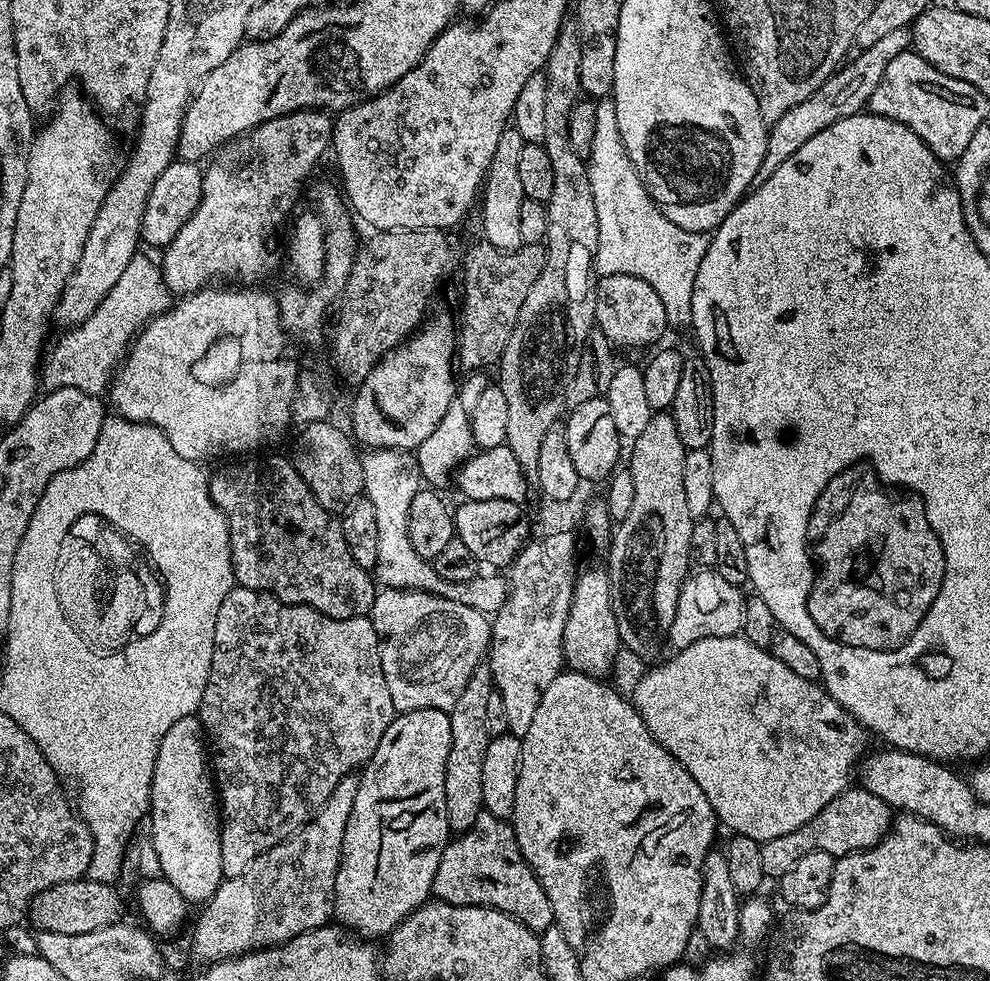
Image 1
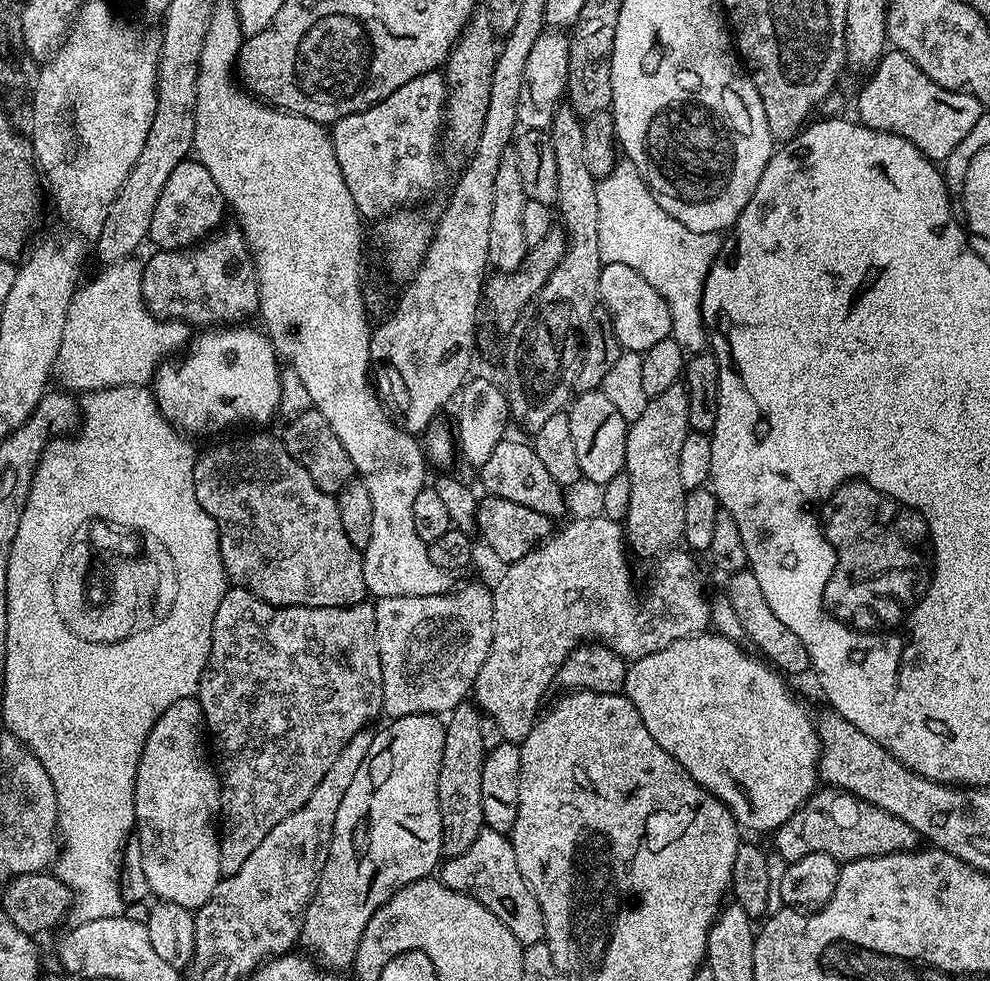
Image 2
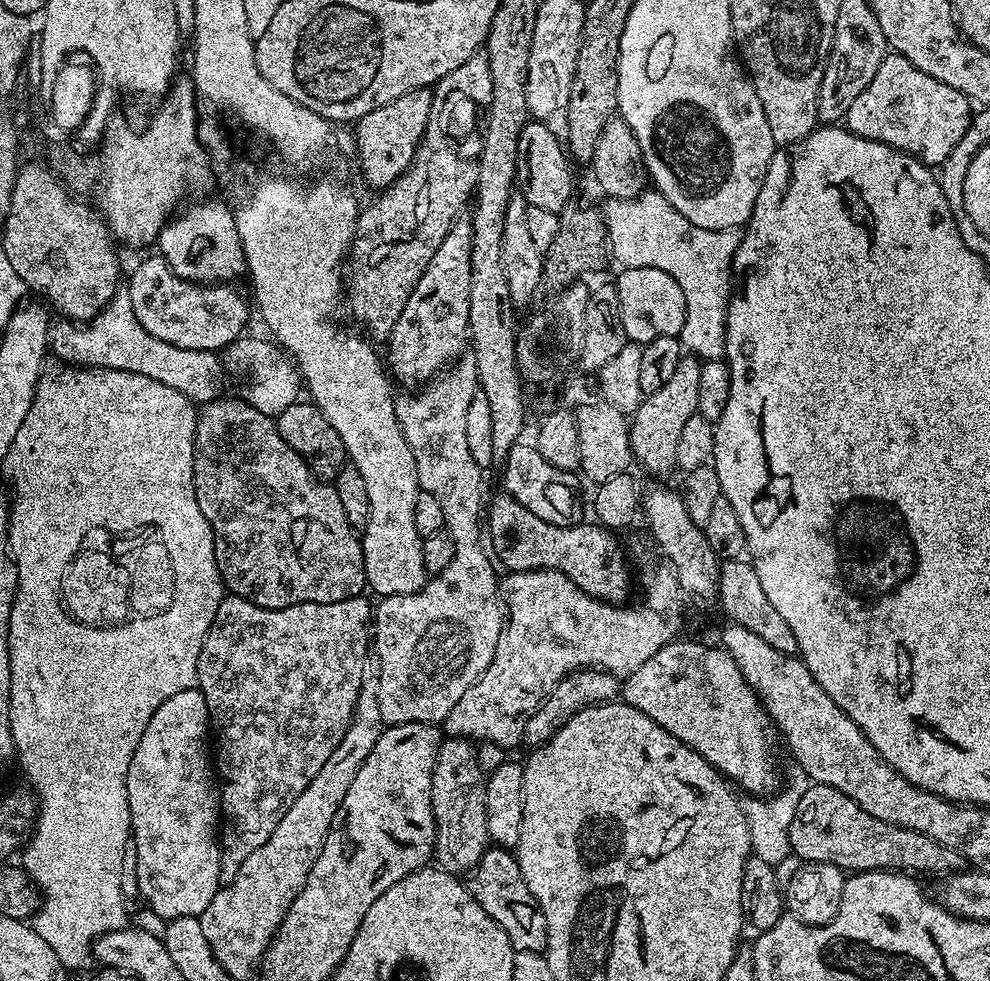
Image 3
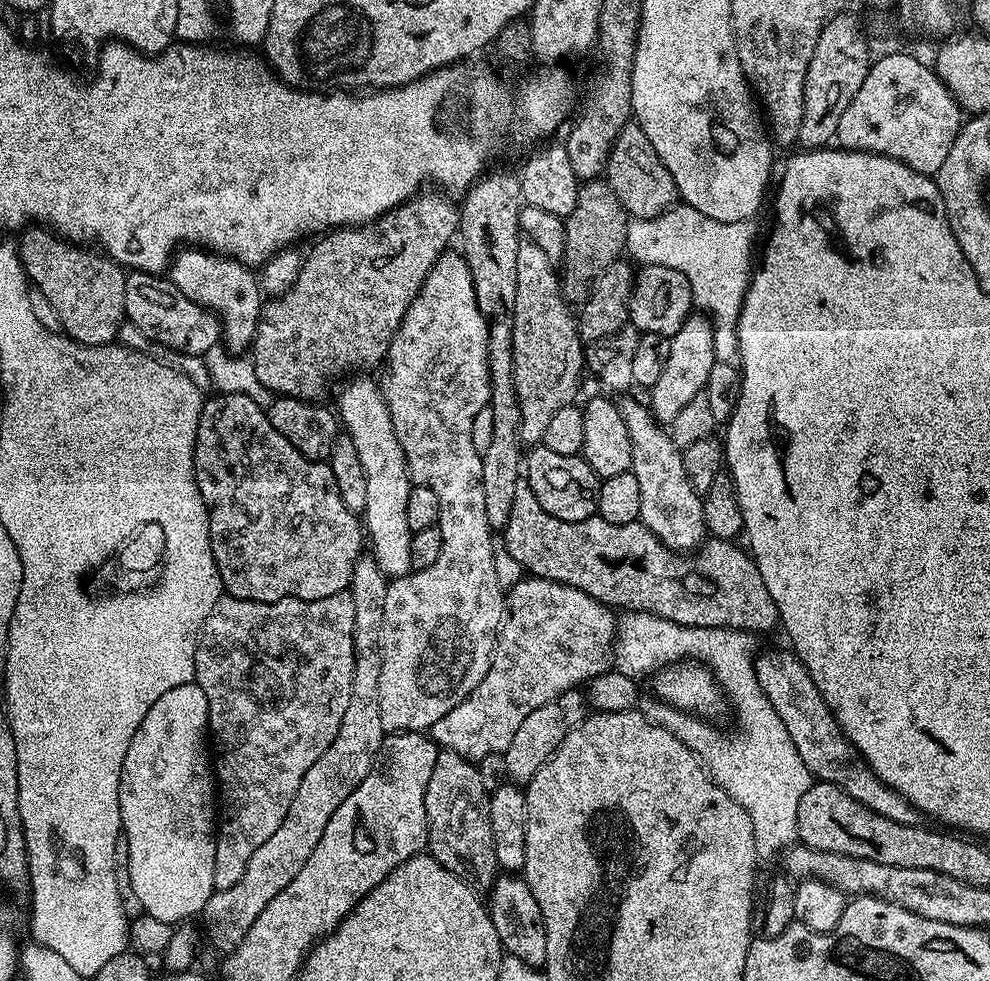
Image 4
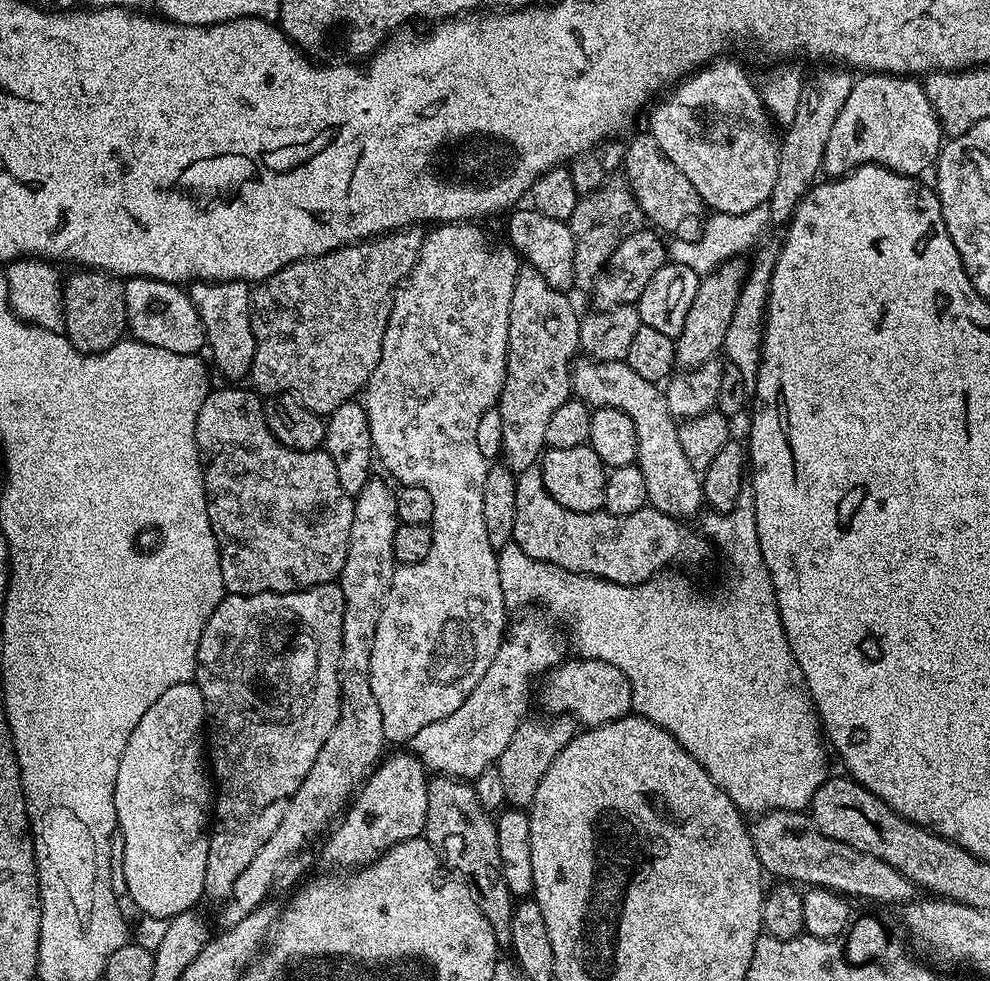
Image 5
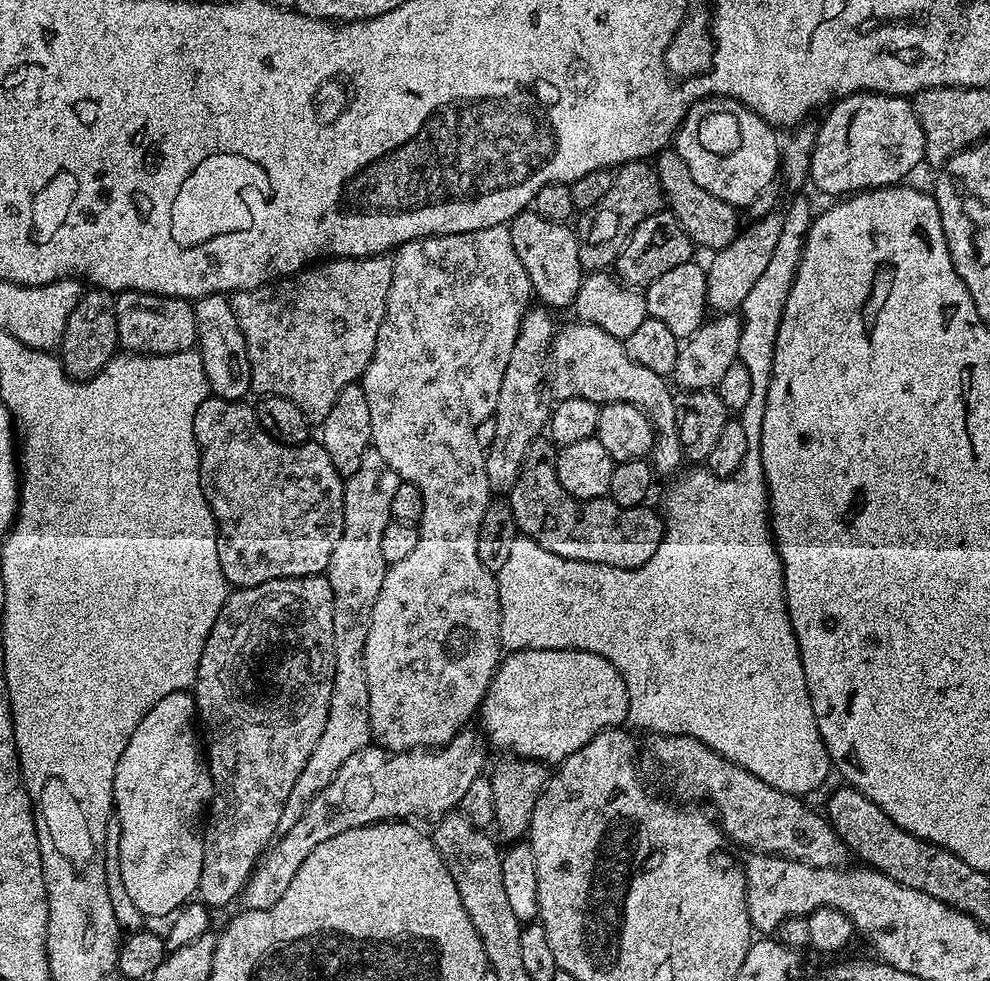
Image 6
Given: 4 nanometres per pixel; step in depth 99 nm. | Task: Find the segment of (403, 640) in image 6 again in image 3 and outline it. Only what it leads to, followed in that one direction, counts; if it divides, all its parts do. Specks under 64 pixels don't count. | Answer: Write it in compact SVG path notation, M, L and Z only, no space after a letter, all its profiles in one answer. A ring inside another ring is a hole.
M461 358L451 365L447 370L440 373L439 376L428 381L413 396L404 396L395 401L396 417L400 423L402 434L406 438L406 442L410 442L410 450L414 454L414 466L418 470L418 482L420 483L420 491L434 494L434 498L438 498L438 503L442 506L442 518L444 519L444 527L450 534L450 538L454 538L454 558L450 564L446 566L446 570L435 573L422 586L422 590L418 590L414 594L398 594L397 596L383 597L375 605L374 608L374 655L380 659L380 681L378 682L378 710L382 710L382 718L385 725L393 724L430 724L439 725L446 718L446 714L450 714L450 710L454 710L454 702L458 702L458 698L462 698L462 694L466 694L466 690L470 690L470 686L475 680L486 670L486 666L490 666L490 662L494 658L494 650L498 646L498 638L500 637L500 627L504 625L504 616L502 615L502 600L498 595L498 575L492 569L494 565L493 557L490 555L489 549L486 547L485 541L482 539L482 509L486 504L486 496L484 500L484 476L482 467L474 460L470 454L469 445L466 442L466 414L469 413L470 402L472 402L478 393L480 383L476 377L476 364L470 358Z

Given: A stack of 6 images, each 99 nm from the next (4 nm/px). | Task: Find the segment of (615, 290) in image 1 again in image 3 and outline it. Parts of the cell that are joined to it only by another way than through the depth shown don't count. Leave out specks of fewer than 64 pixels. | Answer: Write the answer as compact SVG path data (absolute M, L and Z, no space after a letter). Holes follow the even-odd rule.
M650 266L620 268L617 273L614 283L625 337L641 346L654 342L654 338L679 337L686 322L686 294L682 294L682 286L678 286L666 270Z

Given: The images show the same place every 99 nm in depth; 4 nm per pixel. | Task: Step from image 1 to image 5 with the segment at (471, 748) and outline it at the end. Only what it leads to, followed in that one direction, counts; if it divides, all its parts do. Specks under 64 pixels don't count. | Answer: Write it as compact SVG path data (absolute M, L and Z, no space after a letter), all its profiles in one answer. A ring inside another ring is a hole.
M433 775L428 782L428 805L422 836L432 843L443 867L467 882L479 910L495 930L497 945L509 947L514 898L506 886L498 858L498 834L493 813L480 805L475 787L451 776Z

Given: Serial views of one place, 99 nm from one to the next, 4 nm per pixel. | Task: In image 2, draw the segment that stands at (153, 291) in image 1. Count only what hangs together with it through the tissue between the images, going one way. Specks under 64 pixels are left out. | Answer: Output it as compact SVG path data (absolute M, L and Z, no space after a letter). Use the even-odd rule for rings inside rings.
M131 256L101 267L100 274L90 284L81 285L72 295L53 368L53 377L63 389L83 394L122 385L147 385L155 375L157 366L175 355L180 346L182 348L191 341L191 325L181 320L159 320L145 306L142 298L144 266L141 259L136 259Z

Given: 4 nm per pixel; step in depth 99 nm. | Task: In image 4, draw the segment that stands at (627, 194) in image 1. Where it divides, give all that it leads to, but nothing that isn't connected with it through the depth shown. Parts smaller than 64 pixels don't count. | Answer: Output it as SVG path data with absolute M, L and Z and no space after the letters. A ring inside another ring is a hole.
M680 202L667 208L661 216L649 220L633 219L628 226L626 252L633 261L640 260L641 265L670 266L686 274L695 307L712 321L716 359L733 362L740 354L736 327L754 264L748 261L752 256L751 250L740 240L725 246L721 260L708 260L708 228L713 224L710 218Z

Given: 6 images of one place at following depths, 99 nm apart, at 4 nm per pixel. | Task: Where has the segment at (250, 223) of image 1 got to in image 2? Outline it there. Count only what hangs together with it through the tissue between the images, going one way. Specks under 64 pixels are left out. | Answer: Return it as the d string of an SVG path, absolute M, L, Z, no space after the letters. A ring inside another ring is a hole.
M239 231L223 232L213 234L191 248L153 251L153 256L143 261L142 298L153 316L159 320L181 320L191 326L236 326L251 321L248 319L259 313L260 283L248 243Z

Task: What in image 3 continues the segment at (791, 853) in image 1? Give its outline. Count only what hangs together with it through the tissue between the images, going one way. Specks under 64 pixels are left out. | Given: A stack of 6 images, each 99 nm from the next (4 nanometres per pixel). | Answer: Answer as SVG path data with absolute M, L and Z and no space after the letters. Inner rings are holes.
M809 783L806 794L802 794L802 802L798 802L798 810L794 810L794 822L790 822L790 846L792 856L800 862L817 864L826 862L844 869L845 873L878 872L895 870L905 874L921 874L920 872L940 872L951 874L965 867L964 856L950 846L942 846L942 842L934 842L934 838L926 838L926 834L918 834L918 830L906 830L902 826L894 826L890 822L882 822L882 818L874 818L874 814L866 814L842 790L834 790L834 786Z

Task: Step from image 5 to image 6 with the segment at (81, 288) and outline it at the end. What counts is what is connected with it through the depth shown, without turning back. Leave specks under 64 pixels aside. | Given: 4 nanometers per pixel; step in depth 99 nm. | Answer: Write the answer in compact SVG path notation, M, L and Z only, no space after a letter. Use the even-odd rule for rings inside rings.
M98 287L85 291L77 306L74 307L73 313L70 314L69 321L66 322L65 333L62 334L58 347L64 373L74 380L89 380L112 361L119 348L116 296Z

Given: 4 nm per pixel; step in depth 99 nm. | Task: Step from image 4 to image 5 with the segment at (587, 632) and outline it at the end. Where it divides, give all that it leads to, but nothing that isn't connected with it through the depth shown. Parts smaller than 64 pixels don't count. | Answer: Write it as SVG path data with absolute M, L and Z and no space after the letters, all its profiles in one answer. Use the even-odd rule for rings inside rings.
M524 610L517 616L520 617L513 624L511 621L507 625L507 638L500 643L498 654L494 654L494 662L490 662L490 670L486 670L486 674L482 674L482 682L478 682L478 686L474 686L474 690L466 698L466 702L462 702L462 706L458 706L458 710L454 710L454 714L450 714L438 722L432 722L430 726L422 726L422 730L418 730L418 734L412 736L411 755L419 758L429 773L451 776L465 782L475 781L476 776L482 774L482 770L486 770L486 766L495 764L502 754L502 750L506 750L506 746L510 746L510 738L514 738L514 730L518 730L520 723L529 715L528 703L531 700L533 703L534 700L532 680L539 681L541 677L551 672L557 664L565 659L566 636L553 617L543 610Z

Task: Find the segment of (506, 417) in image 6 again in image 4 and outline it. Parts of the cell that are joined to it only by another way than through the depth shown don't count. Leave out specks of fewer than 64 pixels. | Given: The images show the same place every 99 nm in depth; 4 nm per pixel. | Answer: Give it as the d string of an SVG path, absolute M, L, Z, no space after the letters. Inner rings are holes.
M520 243L511 318L512 353L514 390L518 390L520 411L520 439L528 446L539 445L554 414L577 399L580 375L586 372L586 344L580 338L578 316L564 295L557 269L555 272L552 268L555 268L554 261L546 258L538 245Z

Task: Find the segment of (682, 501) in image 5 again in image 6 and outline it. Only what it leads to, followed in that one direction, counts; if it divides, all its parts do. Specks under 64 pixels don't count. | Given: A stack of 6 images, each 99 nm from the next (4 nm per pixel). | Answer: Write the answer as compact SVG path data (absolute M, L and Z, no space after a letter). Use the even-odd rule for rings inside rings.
M575 323L568 324L565 328L563 325L552 338L546 369L547 391L551 395L553 392L556 400L586 398L599 405L630 402L641 408L650 418L652 429L656 432L650 463L659 475L661 472L662 475L671 477L681 467L680 460L685 459L685 454L678 438L676 396L668 389L669 381L654 374L654 370L634 362L634 358L626 354L623 340L606 334L606 330L593 324Z

